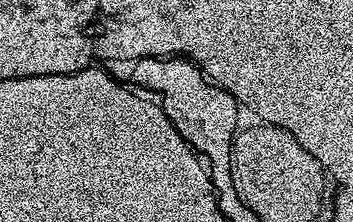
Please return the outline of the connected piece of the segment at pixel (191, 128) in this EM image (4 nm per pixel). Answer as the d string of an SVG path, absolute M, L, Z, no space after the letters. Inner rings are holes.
M144 56L142 60L132 61L131 68L133 68L134 84L132 84L132 87L136 89L138 93L151 98L152 103L161 107L161 112L167 114L170 125L177 132L177 135L182 136L185 143L192 146L194 153L200 154L202 150L207 150L207 154L211 154L210 160L221 160L221 168L225 168L227 140L229 140L229 137L233 136L239 128L239 120L237 119L239 105L233 95L226 91L225 88L218 88L210 83L208 79L203 78L200 67L194 64L192 60ZM201 128L231 128L235 132L201 132Z

